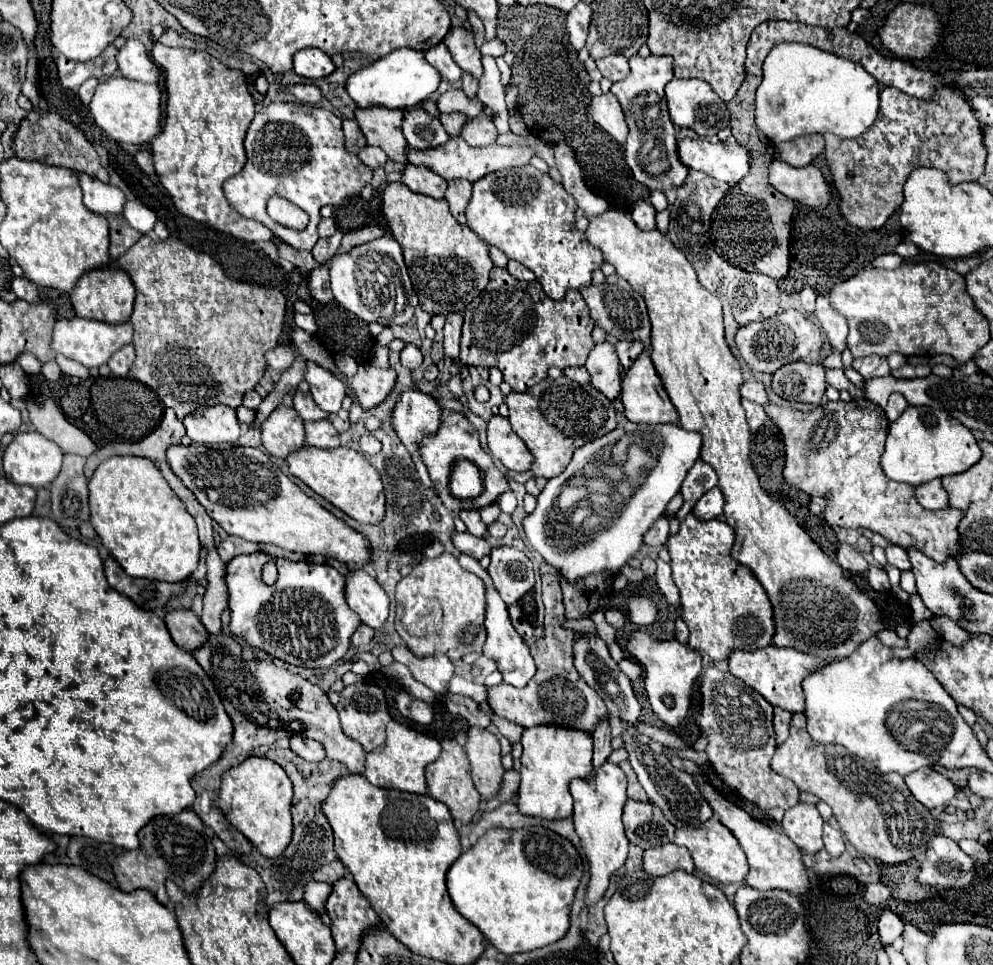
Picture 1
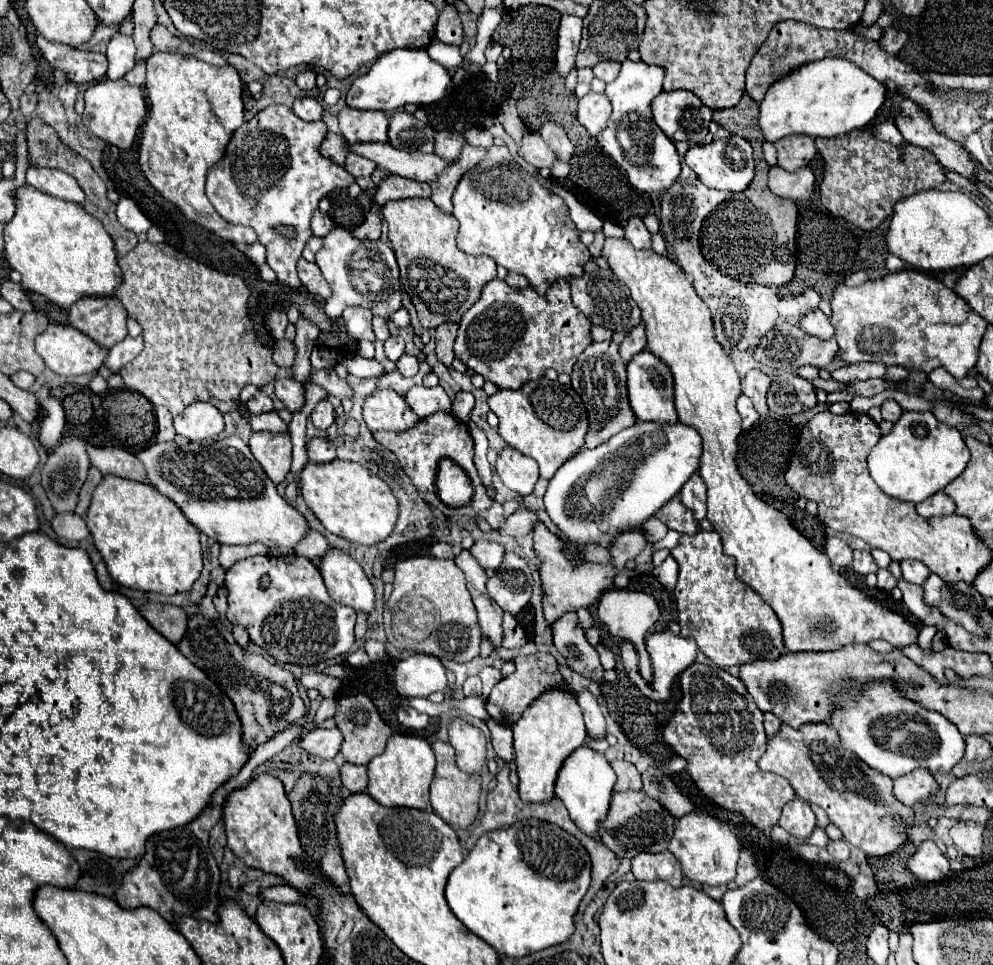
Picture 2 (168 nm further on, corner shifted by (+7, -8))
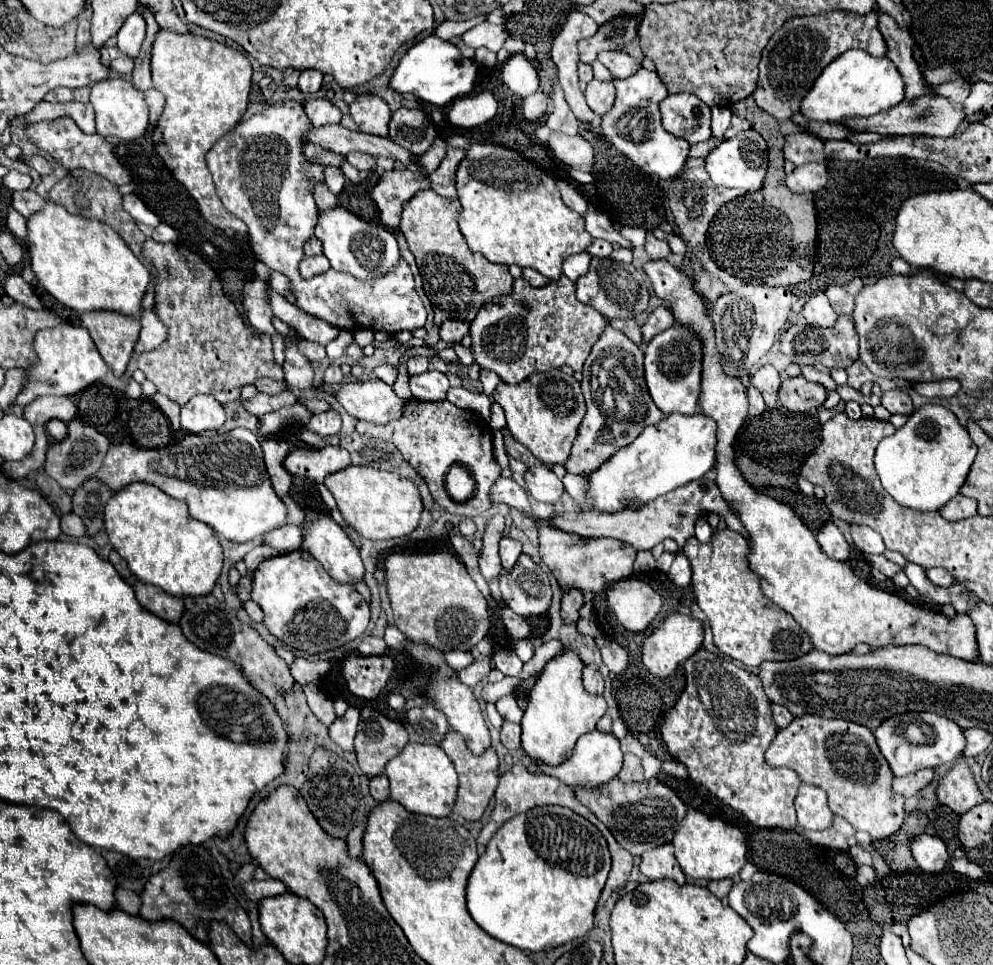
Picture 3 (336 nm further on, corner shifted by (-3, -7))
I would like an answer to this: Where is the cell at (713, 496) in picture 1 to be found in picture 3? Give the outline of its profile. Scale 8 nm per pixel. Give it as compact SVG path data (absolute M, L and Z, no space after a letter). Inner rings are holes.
M701 477L693 483L687 483L685 487L671 491L669 495L657 497L653 503L647 503L645 507L633 511L625 509L621 513L601 513L601 511L579 511L579 513L555 513L549 519L551 527L557 527L565 533L581 535L581 537L613 537L619 541L625 541L633 545L637 551L651 551L657 543L671 537L677 541L679 547L685 545L687 537L693 537L693 527L701 511L716 511L716 514L725 522L726 527L741 533L746 539L747 531L743 527L739 517L728 507L715 483L707 477ZM714 503L714 505L713 505ZM714 507L714 509L713 509Z

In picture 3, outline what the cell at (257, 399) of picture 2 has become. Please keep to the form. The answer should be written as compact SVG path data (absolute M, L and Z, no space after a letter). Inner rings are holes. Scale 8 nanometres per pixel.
M259 379L255 381L255 387L265 395L279 395L287 389L285 381L273 381L273 379Z

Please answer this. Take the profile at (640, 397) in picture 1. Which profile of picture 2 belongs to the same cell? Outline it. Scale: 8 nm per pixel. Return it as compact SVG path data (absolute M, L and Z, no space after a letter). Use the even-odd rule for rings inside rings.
M641 350L633 360L627 364L627 388L629 388L629 402L631 408L641 422L669 422L675 424L677 410L675 410L675 398L673 398L673 374L669 366L653 356L649 350Z

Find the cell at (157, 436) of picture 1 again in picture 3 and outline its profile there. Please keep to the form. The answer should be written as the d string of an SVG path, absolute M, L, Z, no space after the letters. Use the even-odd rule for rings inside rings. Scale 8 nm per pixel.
M153 395L153 401L163 409L163 413L169 417L169 421L171 421L171 425L173 425L173 429L181 429L181 423L179 423L179 405L177 403L173 403L169 397L165 397L165 395Z

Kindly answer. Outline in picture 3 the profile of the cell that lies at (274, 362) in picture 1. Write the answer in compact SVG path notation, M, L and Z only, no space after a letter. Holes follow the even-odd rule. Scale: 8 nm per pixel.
M301 339L297 343L297 349L311 361L311 363L317 363L321 359L325 359L325 347L321 347L319 343L313 343L313 341L307 341L307 339Z

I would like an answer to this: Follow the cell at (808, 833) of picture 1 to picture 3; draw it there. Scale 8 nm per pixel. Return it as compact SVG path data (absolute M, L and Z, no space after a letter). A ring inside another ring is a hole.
M803 783L795 797L795 811L797 811L797 821L803 829L823 831L831 827L833 813L827 807L825 791L821 791L819 787Z

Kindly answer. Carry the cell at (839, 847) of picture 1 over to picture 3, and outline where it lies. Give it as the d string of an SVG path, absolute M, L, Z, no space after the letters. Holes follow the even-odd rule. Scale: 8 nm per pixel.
M858 844L849 849L849 855L857 865L864 864L874 867L871 854Z

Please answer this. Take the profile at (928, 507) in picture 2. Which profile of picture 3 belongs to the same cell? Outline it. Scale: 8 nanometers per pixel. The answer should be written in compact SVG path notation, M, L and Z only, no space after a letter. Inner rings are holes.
M955 495L949 503L945 503L945 507L941 507L941 515L949 521L967 519L975 513L977 513L975 499L969 499L969 497L963 497L963 495Z

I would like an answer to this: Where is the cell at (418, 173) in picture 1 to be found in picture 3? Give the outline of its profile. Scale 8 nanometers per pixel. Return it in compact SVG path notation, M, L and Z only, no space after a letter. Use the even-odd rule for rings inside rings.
M393 169L385 171L371 191L373 201L379 207L381 223L389 229L395 229L401 219L401 207L405 201L409 201L417 191L431 189L431 183L427 177L415 175L407 169Z

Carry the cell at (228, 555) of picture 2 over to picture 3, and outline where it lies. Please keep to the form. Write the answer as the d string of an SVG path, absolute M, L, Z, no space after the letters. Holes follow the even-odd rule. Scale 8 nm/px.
M283 525L283 529L269 531L263 543L275 551L297 551L303 545L301 529L297 525Z

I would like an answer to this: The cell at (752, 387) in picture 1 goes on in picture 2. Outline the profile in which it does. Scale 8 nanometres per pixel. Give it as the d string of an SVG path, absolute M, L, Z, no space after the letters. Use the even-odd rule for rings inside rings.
M753 368L745 374L745 378L741 380L741 390L745 396L749 396L755 404L755 410L765 416L769 412L767 402L765 402L765 394L771 386L771 378L767 374L763 374L759 368Z

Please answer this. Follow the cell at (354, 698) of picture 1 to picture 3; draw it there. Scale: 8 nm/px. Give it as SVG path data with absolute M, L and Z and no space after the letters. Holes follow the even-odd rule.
M361 707L361 723L357 729L357 737L355 737L355 751L357 751L357 761L359 767L365 775L379 775L385 771L385 763L389 759L393 759L409 741L409 735L405 731L403 725L387 719L385 715L381 715L379 711L371 709L371 707Z

